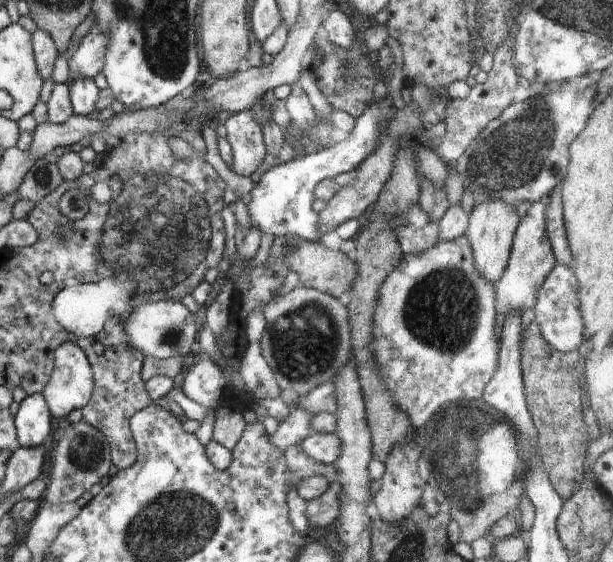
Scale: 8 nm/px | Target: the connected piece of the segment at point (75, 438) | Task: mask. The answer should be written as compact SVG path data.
M84 421L69 425L53 453L54 467L50 475L50 485L44 493L44 498L50 505L75 502L82 493L100 482L112 465L108 440L101 431Z

